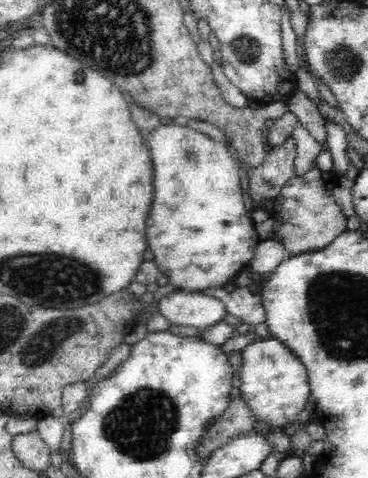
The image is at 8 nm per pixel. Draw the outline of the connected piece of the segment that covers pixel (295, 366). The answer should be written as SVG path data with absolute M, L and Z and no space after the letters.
M261 339L242 350L240 394L250 405L256 422L266 422L270 429L280 430L298 419L311 395L309 375L304 362L278 339Z

